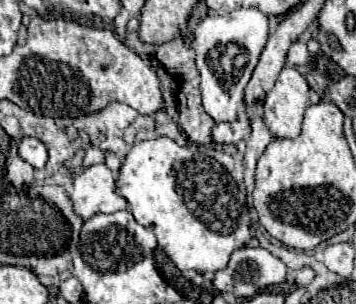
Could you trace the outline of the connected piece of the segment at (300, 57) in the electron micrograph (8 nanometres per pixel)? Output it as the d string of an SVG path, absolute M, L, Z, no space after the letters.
M295 41L289 49L289 55L287 55L287 63L289 65L295 65L295 67L301 67L309 61L309 51L307 51L307 45L301 43L301 41Z

